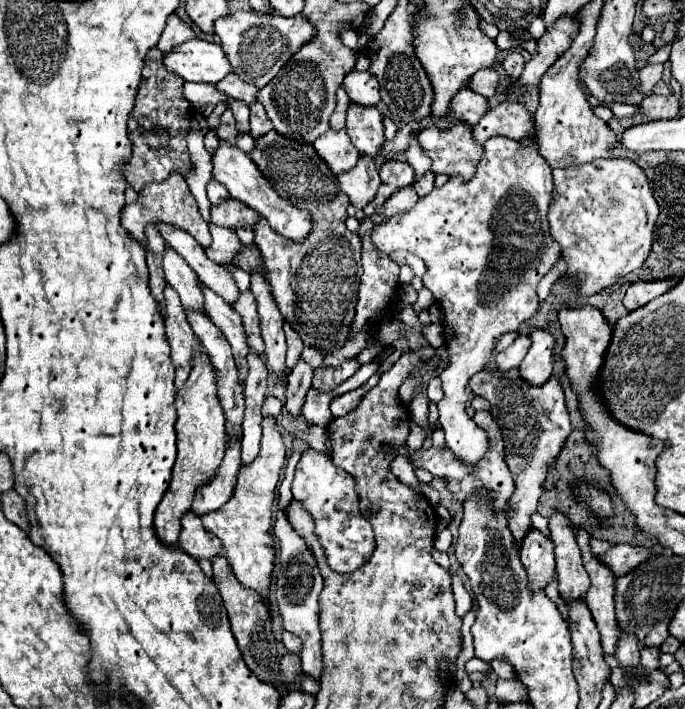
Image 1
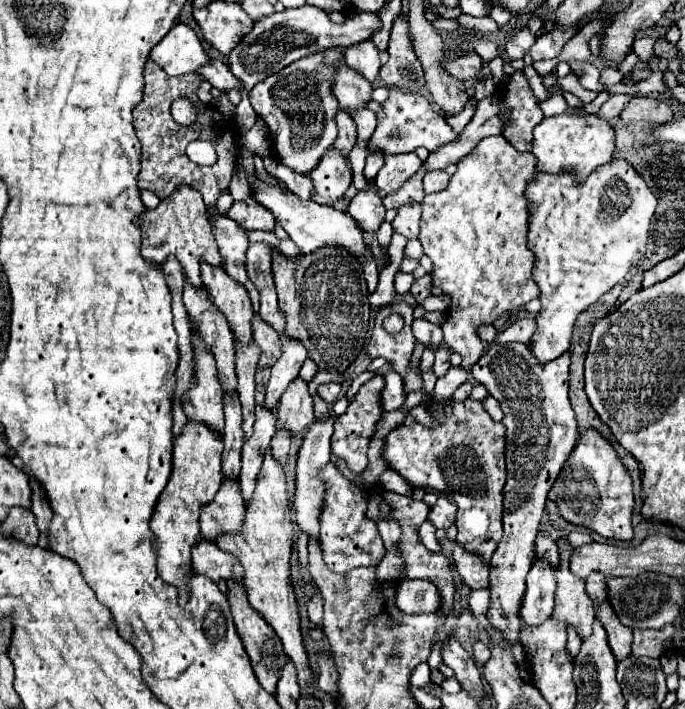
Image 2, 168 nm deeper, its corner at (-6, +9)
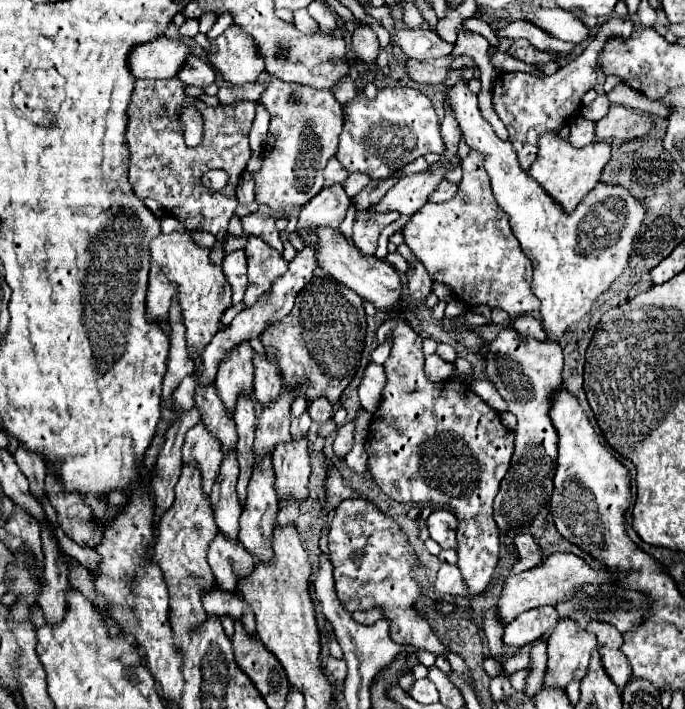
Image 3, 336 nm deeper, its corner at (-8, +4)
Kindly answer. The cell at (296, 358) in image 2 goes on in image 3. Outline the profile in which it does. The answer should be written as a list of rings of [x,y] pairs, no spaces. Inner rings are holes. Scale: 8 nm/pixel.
[[[285,390],[277,396],[273,406],[265,406],[259,416],[257,432],[255,432],[255,454],[257,458],[265,452],[273,452],[275,444],[287,442],[291,438],[289,424],[291,424],[291,404],[293,394],[285,394]]]

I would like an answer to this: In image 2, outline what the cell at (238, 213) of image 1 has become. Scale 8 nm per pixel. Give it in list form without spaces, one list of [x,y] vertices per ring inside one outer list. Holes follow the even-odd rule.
[[[253,197],[247,201],[235,201],[229,209],[229,215],[239,227],[243,229],[257,229],[257,231],[273,231],[275,229],[275,217],[271,211],[267,211],[263,205],[259,205]]]

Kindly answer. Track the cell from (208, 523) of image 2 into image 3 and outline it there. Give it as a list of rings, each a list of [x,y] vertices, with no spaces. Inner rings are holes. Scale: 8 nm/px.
[[[217,534],[207,550],[207,562],[215,574],[215,582],[225,590],[237,590],[237,580],[253,570],[255,558],[239,544]]]

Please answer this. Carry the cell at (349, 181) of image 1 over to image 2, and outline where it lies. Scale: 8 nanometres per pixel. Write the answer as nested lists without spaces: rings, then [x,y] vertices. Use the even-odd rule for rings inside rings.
[[[377,189],[357,193],[357,197],[349,203],[347,213],[363,229],[363,233],[375,233],[385,219],[385,207],[377,195]]]

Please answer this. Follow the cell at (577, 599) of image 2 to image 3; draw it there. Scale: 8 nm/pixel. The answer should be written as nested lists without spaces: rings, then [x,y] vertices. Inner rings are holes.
[[[569,618],[557,622],[547,640],[547,686],[565,688],[571,680],[581,680],[587,672],[595,638]]]

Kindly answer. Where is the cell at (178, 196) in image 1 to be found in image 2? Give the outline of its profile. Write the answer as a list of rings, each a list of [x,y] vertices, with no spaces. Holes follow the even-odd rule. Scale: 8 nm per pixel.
[[[187,185],[183,189],[177,189],[171,197],[163,199],[157,209],[153,209],[153,211],[147,209],[147,213],[143,213],[143,229],[141,229],[141,233],[143,233],[141,255],[149,263],[153,263],[157,267],[163,267],[167,255],[175,255],[177,261],[183,267],[185,279],[193,287],[203,285],[201,271],[199,271],[199,265],[203,261],[213,265],[213,267],[223,267],[223,259],[219,255],[211,223],[207,221],[207,215],[205,215],[203,199],[193,189],[187,189]]]

